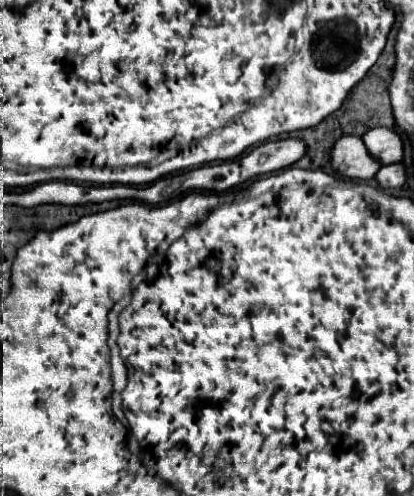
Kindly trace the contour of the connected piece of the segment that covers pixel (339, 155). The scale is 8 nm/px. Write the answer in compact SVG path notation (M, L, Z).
M341 137L331 149L331 169L343 177L373 179L379 167L359 137Z

